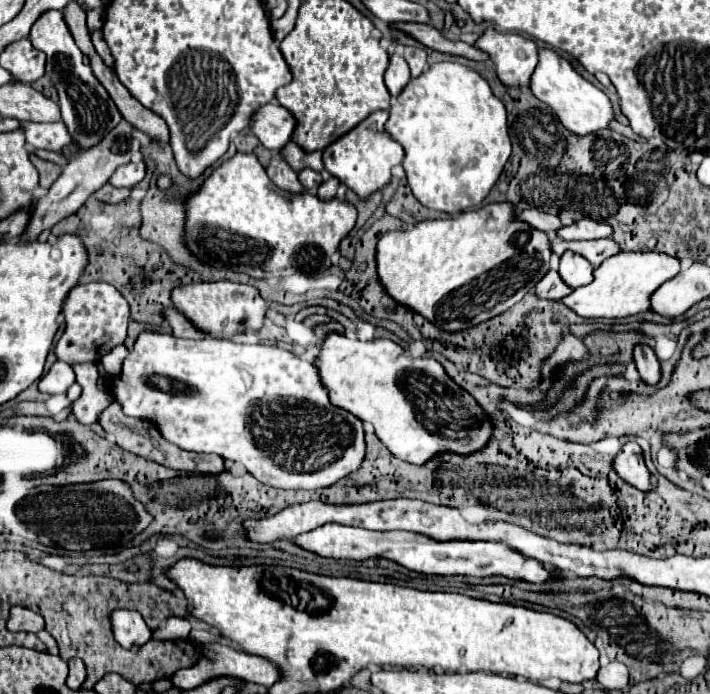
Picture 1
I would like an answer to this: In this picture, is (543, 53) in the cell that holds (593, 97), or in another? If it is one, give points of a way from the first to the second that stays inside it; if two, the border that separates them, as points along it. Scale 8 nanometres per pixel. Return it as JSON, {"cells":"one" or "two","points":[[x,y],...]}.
{"cells":"one","points":[[565,85]]}

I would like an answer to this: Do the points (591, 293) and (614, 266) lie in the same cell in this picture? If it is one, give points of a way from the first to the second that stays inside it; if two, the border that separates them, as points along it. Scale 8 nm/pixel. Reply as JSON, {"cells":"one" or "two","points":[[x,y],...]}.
{"cells":"one","points":[[603,280]]}

